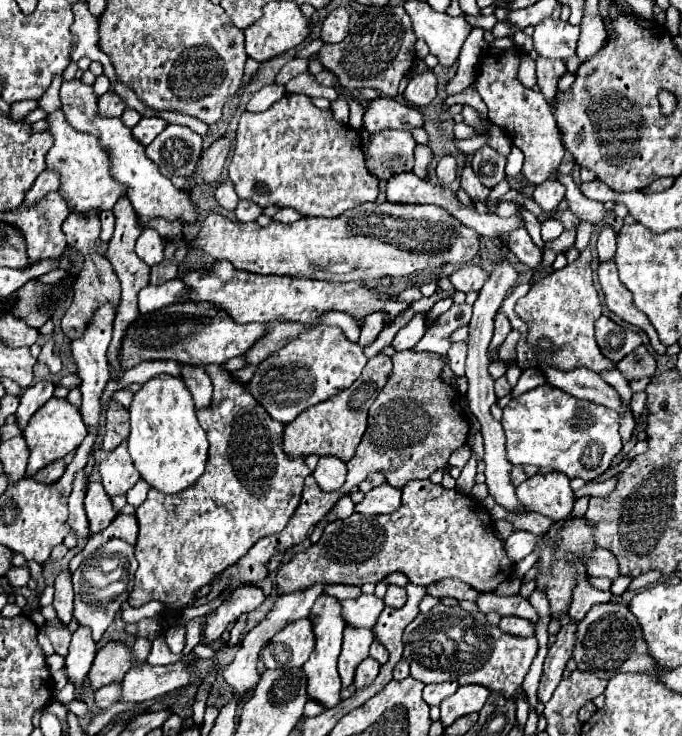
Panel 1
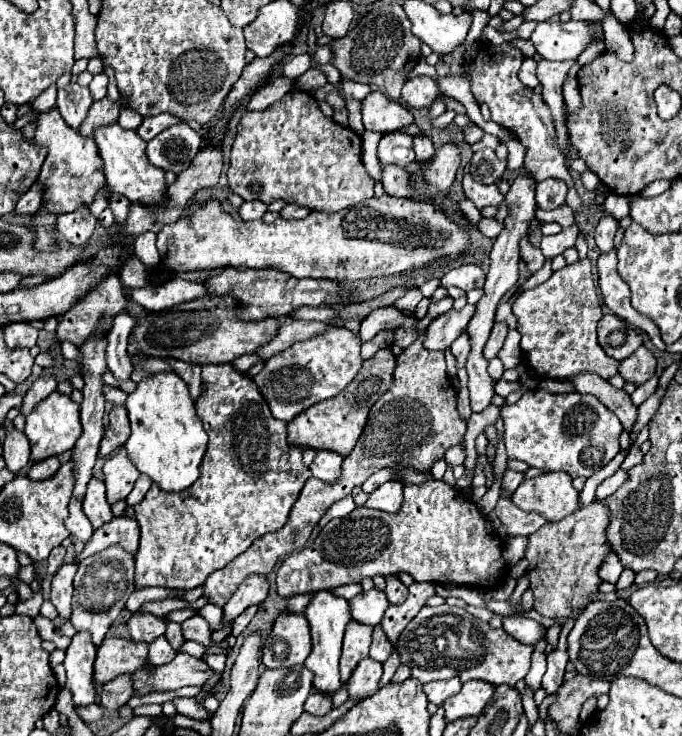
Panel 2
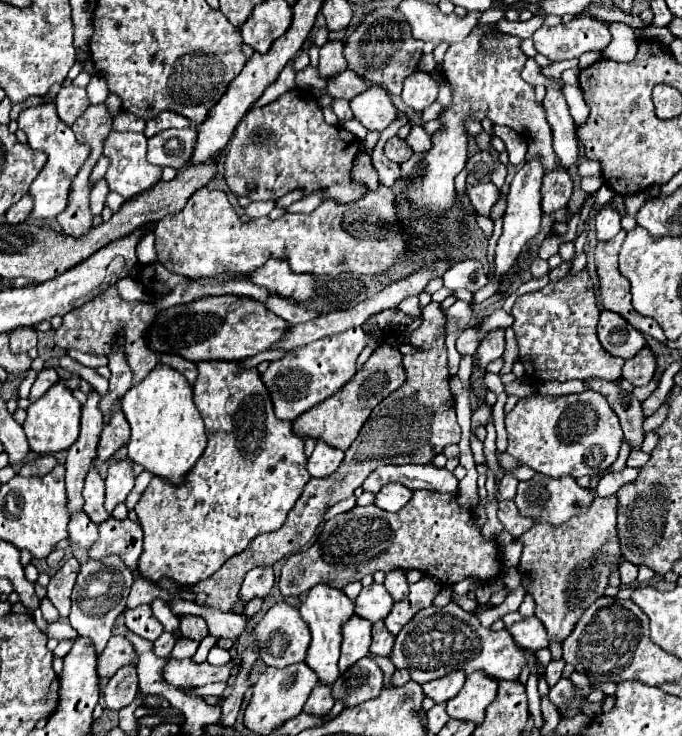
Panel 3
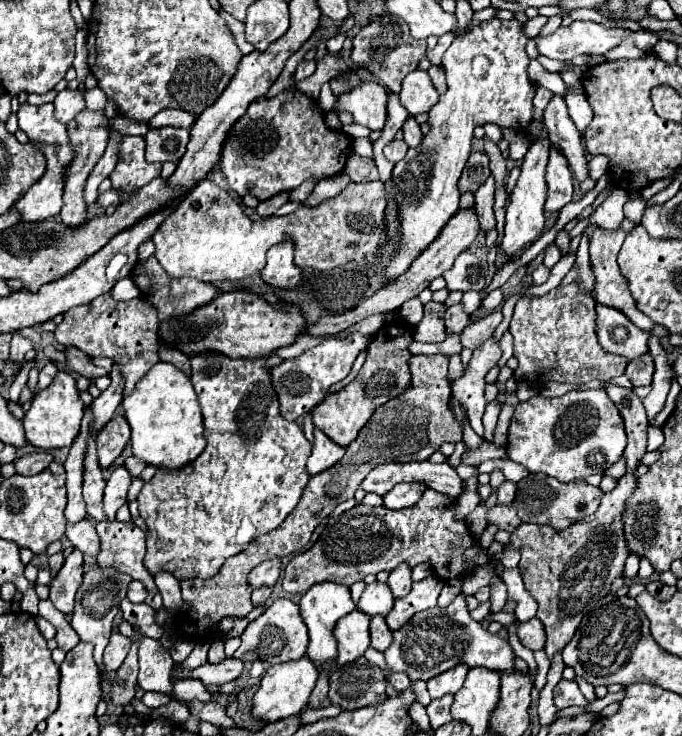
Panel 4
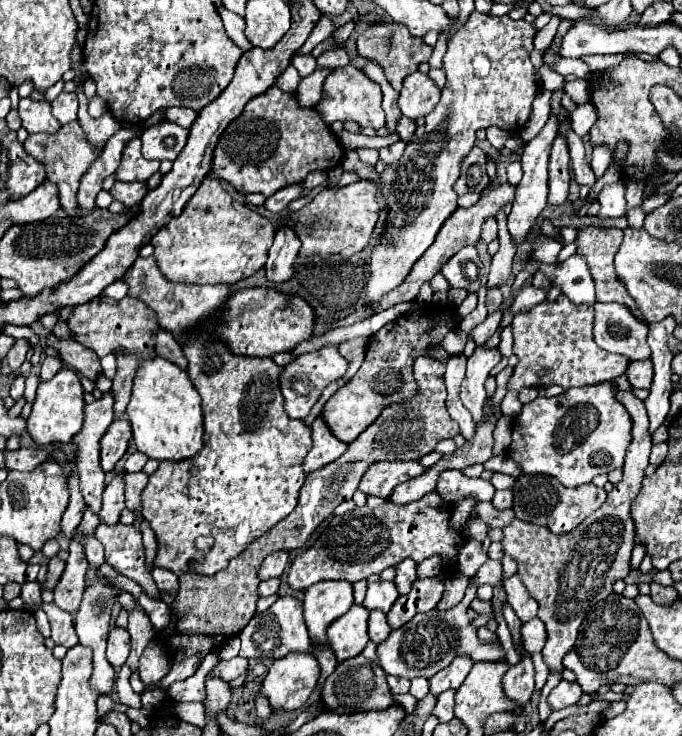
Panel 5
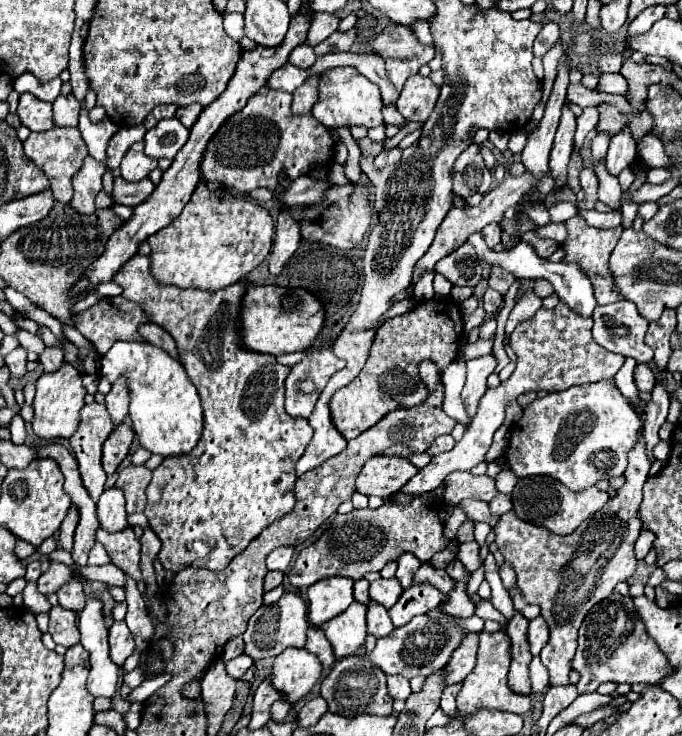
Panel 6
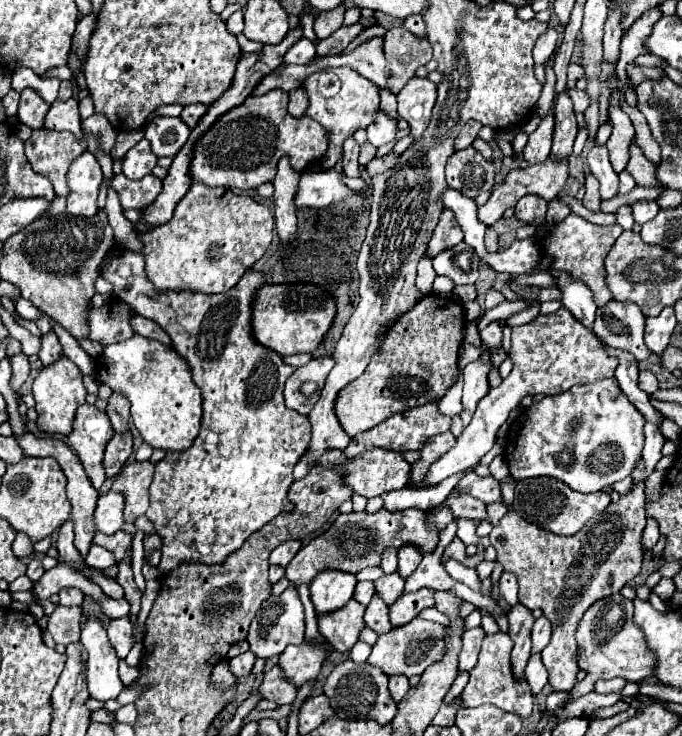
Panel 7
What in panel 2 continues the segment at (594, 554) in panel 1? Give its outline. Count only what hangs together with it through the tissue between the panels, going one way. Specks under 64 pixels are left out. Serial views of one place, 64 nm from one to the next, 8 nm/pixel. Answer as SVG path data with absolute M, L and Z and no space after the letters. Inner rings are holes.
M608 552L608 556L604 558L604 562L602 562L600 570L598 570L598 576L600 576L602 580L606 580L606 582L616 584L618 578L620 578L620 572L622 572L622 564L620 564L620 560L616 558L614 552Z

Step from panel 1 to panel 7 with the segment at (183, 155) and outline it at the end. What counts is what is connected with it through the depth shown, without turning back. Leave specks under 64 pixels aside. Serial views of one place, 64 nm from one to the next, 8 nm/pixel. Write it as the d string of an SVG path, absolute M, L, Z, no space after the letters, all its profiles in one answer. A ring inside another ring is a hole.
M154 118L148 126L146 126L146 140L150 142L150 150L160 158L160 156L176 156L178 150L186 144L190 136L190 128L184 126L184 122L180 118Z

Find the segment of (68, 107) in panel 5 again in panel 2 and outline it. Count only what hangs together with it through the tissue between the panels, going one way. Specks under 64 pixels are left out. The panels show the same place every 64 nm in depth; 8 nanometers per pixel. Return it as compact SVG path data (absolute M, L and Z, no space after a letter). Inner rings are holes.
M70 82L68 86L58 88L58 110L66 124L72 128L78 128L84 122L92 102L94 100L90 90L78 82Z

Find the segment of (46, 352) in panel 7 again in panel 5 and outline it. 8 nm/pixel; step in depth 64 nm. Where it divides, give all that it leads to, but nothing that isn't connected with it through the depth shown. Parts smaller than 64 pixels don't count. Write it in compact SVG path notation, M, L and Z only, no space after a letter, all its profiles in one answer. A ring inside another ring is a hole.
M46 356L44 364L42 364L42 370L40 370L40 380L42 380L42 382L50 380L60 368L62 368L62 360L60 360L60 358L50 358L50 356Z

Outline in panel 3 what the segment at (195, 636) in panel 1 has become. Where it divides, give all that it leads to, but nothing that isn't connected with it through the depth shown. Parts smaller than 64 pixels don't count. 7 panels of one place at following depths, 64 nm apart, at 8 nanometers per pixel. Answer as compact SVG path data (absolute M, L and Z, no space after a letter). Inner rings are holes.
M172 658L162 670L164 682L176 688L204 686L210 682L226 682L232 674L232 664L212 666L208 662L194 662L192 658Z

